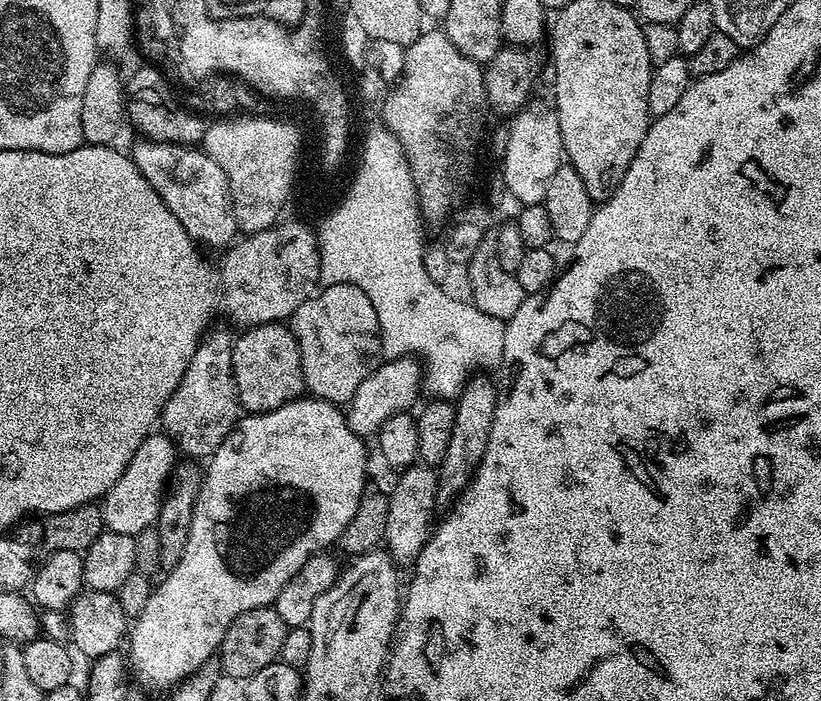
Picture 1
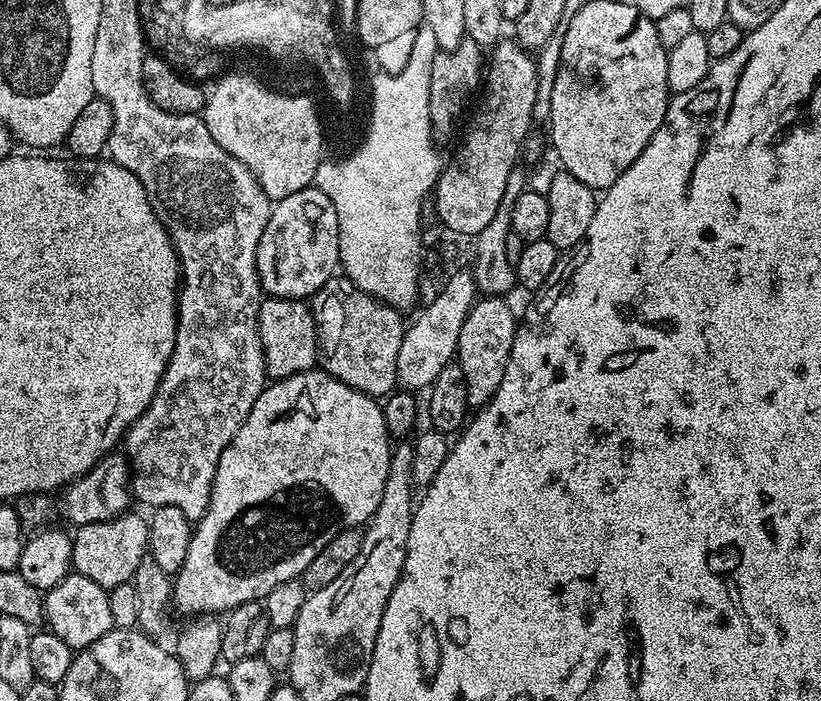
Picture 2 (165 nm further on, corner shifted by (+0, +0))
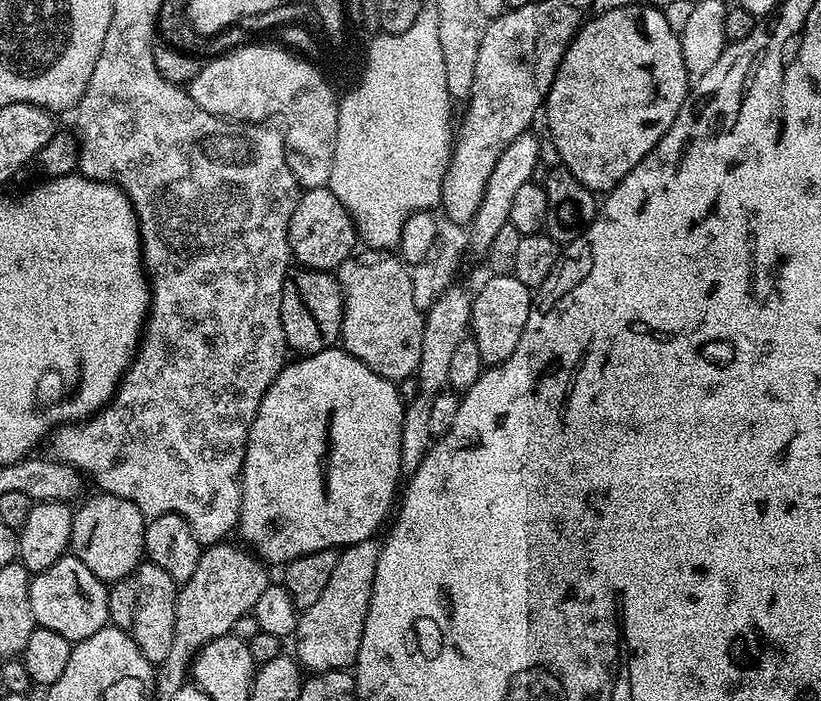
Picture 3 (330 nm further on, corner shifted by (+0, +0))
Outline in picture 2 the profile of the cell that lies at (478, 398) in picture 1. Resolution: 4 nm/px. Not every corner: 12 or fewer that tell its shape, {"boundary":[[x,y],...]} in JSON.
{"boundary":[[504,296],[477,299],[455,363],[479,410],[502,386],[518,316]]}

